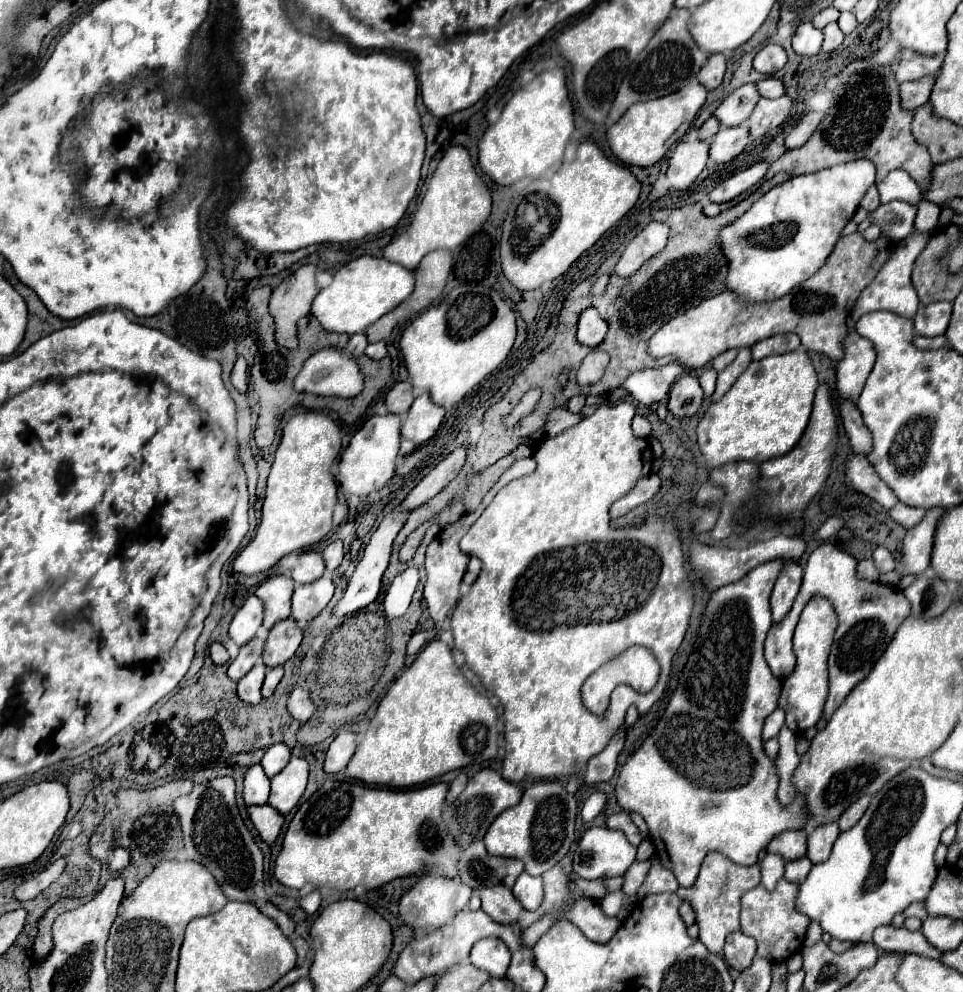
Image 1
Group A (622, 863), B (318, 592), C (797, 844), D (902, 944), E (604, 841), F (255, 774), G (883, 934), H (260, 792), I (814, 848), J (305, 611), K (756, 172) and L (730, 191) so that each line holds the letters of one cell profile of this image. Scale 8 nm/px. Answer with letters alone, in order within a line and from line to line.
A E
B J
C
D G
F H
I
K L

